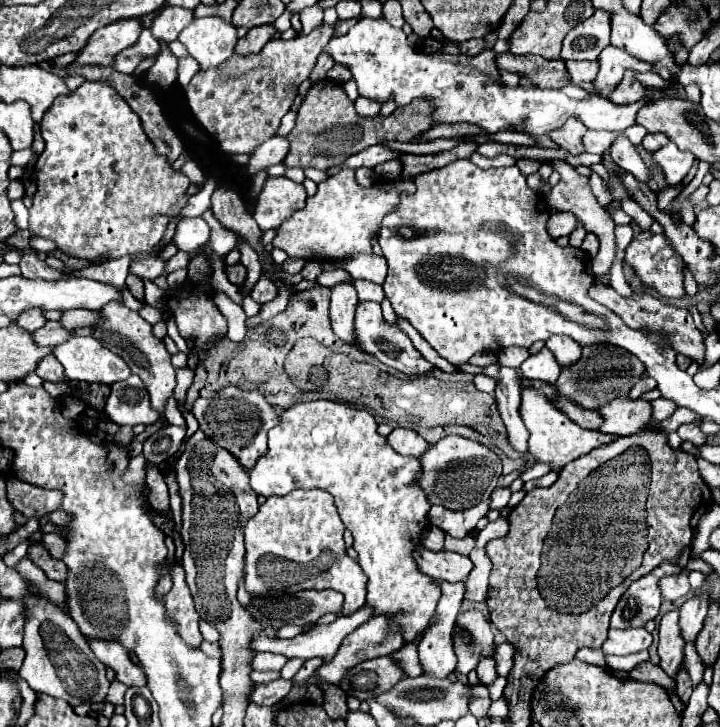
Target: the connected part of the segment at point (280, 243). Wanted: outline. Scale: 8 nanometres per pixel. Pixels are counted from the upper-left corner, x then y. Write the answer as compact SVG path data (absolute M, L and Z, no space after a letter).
M342 168L336 176L330 176L318 184L318 192L308 198L302 210L284 220L272 244L286 250L292 258L318 262L348 260L360 252L372 254L372 236L378 234L380 220L384 220L384 216L398 206L402 192L412 194L412 190L414 178L402 178L394 182L376 180L370 188L362 188L356 182L354 170Z

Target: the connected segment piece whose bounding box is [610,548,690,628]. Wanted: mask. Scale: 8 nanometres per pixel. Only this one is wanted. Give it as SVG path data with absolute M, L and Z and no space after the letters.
M686 548L678 564L664 562L650 574L632 582L630 588L622 594L616 610L612 612L610 628L644 628L646 622L654 620L662 602L662 596L658 590L658 578L680 574L680 570L688 564L688 554L690 554L690 548Z

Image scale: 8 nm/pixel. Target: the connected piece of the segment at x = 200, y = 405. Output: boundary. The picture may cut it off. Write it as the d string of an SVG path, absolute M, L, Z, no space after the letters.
M228 386L216 392L212 398L198 398L194 402L192 414L196 416L200 430L208 434L218 446L234 454L244 468L252 468L256 460L266 452L266 434L272 426L278 424L274 408L264 400L260 392L244 392L234 386Z

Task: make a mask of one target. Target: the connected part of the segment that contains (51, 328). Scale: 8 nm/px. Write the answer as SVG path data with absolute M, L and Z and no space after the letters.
M46 322L40 330L34 332L34 340L40 346L58 346L60 342L66 342L72 334L72 330L64 330L60 322Z

